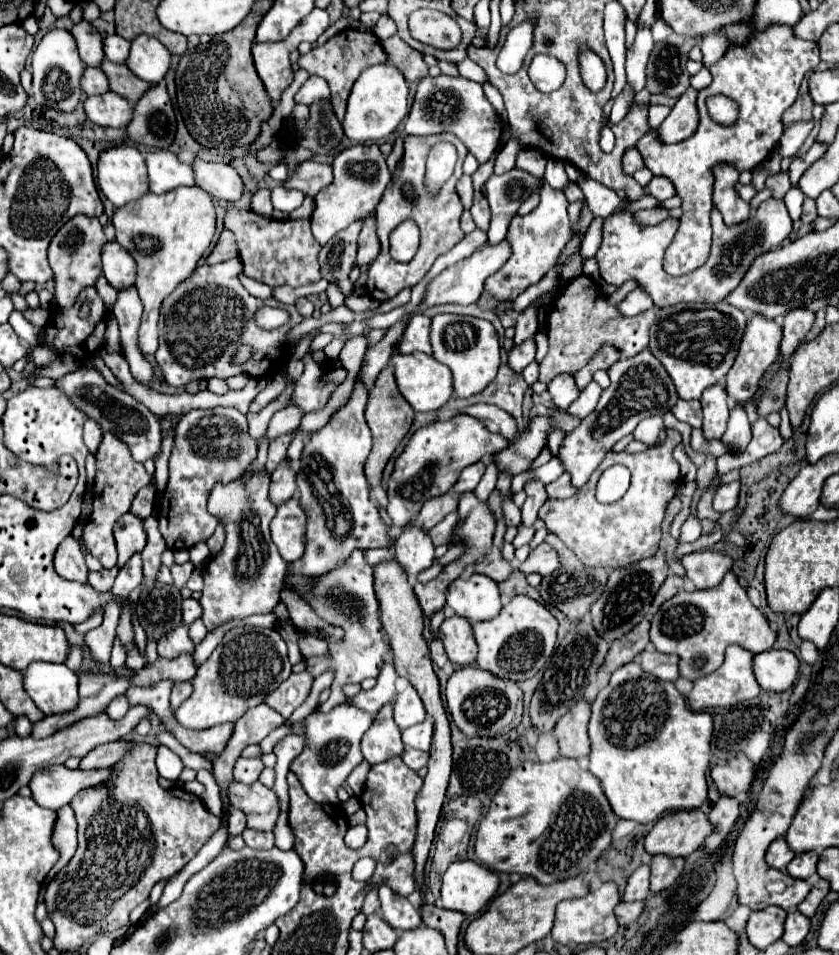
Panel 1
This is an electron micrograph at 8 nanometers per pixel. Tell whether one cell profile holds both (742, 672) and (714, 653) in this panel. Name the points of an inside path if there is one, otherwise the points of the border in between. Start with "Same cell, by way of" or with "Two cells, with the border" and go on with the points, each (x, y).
Two cells, with the border (691, 684), (716, 671), (724, 662), (725, 650), (730, 645), (741, 645), (744, 649), (754, 653), (755, 656)

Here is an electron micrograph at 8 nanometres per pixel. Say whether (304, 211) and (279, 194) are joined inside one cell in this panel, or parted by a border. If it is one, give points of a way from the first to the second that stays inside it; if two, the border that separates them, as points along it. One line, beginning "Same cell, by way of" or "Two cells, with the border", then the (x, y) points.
Two cells, with the border (290, 214), (292, 213), (292, 211), (298, 209), (300, 205), (302, 205), (305, 196)

